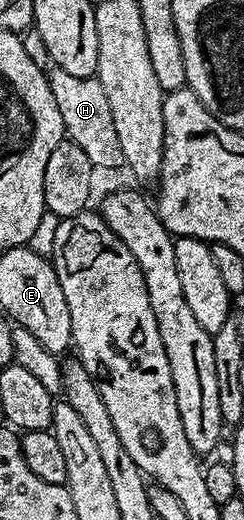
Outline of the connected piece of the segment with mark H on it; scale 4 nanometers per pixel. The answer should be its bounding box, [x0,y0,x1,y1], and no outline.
[47,66,125,171]

